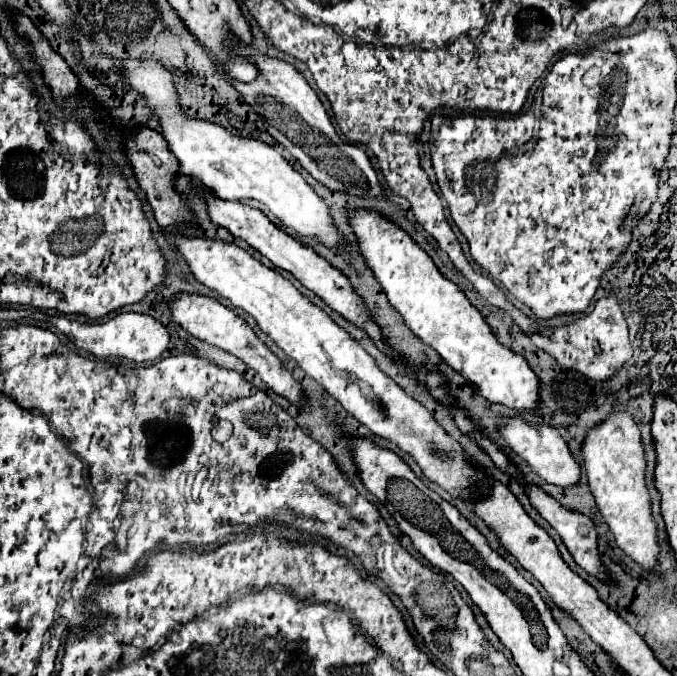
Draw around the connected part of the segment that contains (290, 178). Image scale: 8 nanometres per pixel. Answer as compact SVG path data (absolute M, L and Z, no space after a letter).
M130 61L124 79L138 93L142 93L150 107L160 115L162 135L180 161L180 173L196 175L218 199L262 201L286 227L298 231L304 237L318 237L330 249L342 249L342 235L332 225L328 205L274 147L256 139L234 135L222 125L186 117L176 101L178 95L172 83L174 75L158 63Z

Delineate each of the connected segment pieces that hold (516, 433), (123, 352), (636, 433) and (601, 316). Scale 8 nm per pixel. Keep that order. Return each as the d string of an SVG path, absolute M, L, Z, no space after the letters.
M510 417L510 419L500 419L500 435L506 439L506 443L512 447L512 451L524 459L534 473L538 473L542 479L546 479L552 485L560 487L572 487L580 483L580 465L574 459L574 455L568 449L568 443L562 439L562 435L548 425L536 425L528 423L522 417Z
M120 313L104 323L80 323L68 317L50 317L54 327L68 335L76 347L90 351L96 357L124 357L136 363L154 363L168 349L170 335L162 323L142 313Z
M612 413L602 425L594 427L582 447L584 471L588 485L596 497L596 505L616 537L616 545L636 561L644 571L654 571L658 565L658 527L652 515L650 493L644 479L646 455L640 441L640 429L628 413Z
M614 295L600 299L590 315L580 317L576 323L564 325L562 335L550 335L550 337L536 335L536 337L530 337L530 341L538 349L546 351L556 361L560 361L560 365L564 369L574 369L592 381L610 379L632 357L628 325L626 325L626 319L624 319Z

